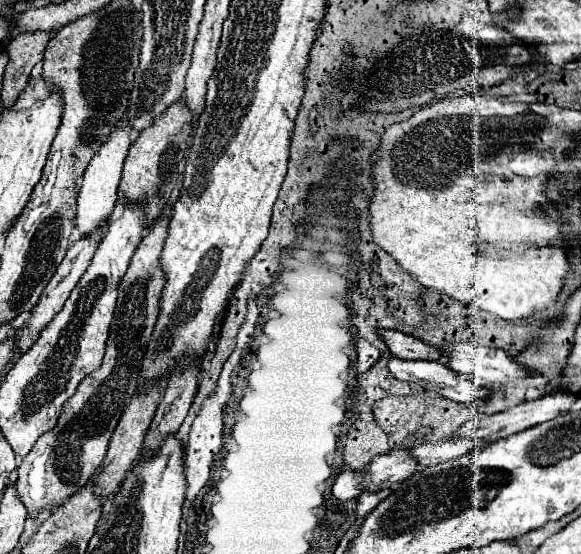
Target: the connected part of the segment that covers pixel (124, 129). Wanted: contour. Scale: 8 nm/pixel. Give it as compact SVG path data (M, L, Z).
M123 119L123 121L119 121L117 129L111 133L107 143L103 143L99 153L91 159L91 163L83 175L83 183L81 183L79 199L77 199L77 237L89 235L89 231L95 231L97 225L111 215L113 205L117 201L117 187L119 187L123 161L127 157L129 145L131 145L131 127Z

